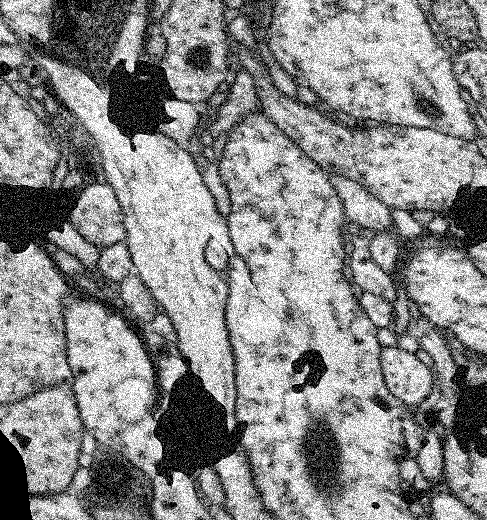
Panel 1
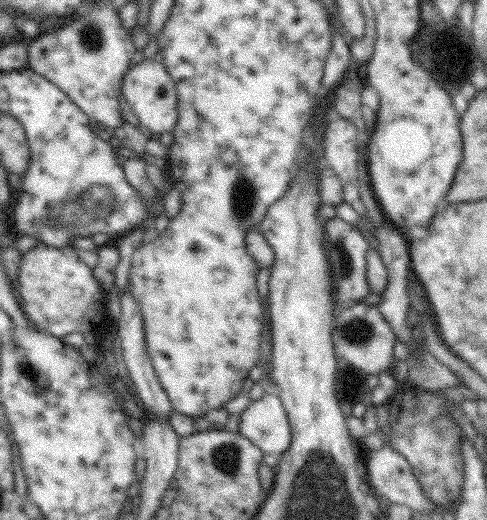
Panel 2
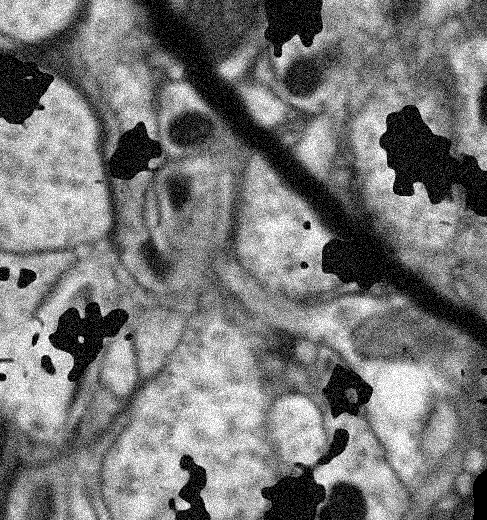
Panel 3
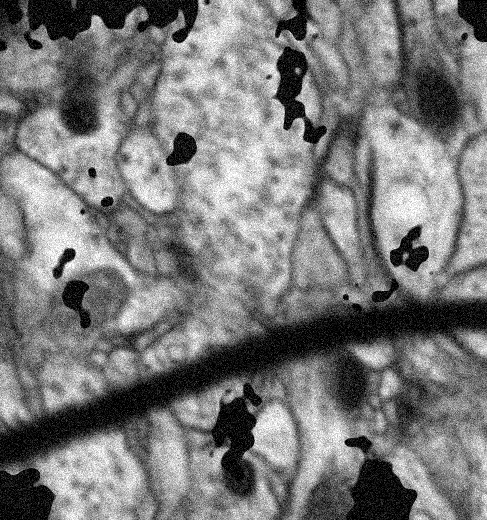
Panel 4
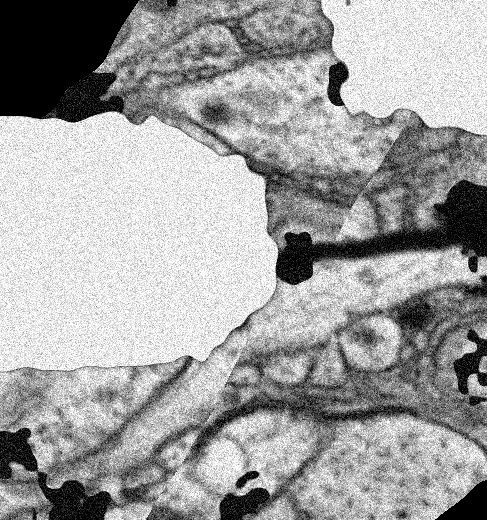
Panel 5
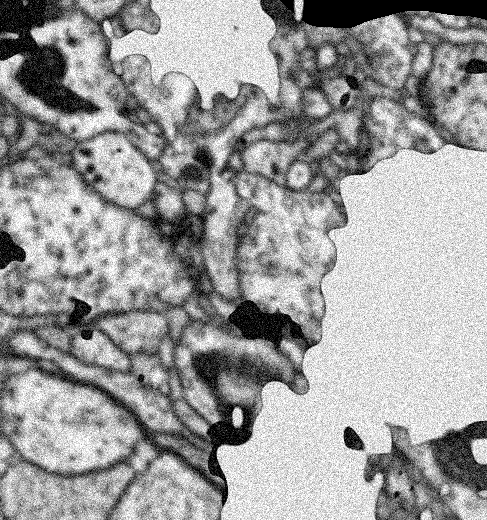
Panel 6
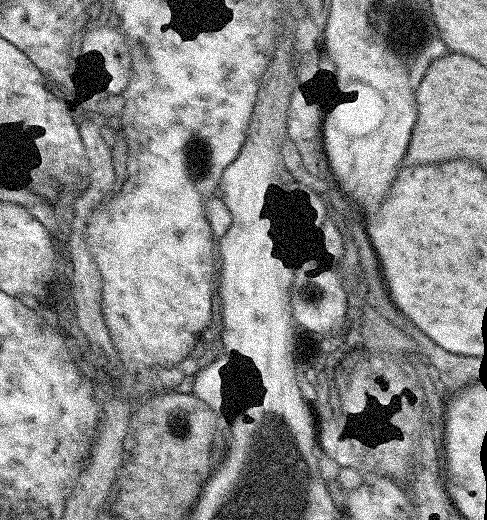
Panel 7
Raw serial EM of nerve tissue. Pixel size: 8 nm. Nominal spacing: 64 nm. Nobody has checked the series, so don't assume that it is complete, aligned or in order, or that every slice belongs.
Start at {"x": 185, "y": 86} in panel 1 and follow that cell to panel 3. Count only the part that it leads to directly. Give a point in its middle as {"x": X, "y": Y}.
{"x": 320, "y": 54}

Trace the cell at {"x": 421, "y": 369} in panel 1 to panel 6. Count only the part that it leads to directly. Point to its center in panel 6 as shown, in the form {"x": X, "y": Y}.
{"x": 114, "y": 168}

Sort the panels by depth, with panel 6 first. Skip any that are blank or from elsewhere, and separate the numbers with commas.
6, 3, 4, 2, 7, 5, 1

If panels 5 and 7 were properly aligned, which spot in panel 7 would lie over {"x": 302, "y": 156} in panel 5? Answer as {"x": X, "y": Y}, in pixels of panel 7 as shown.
{"x": 57, "y": 354}

